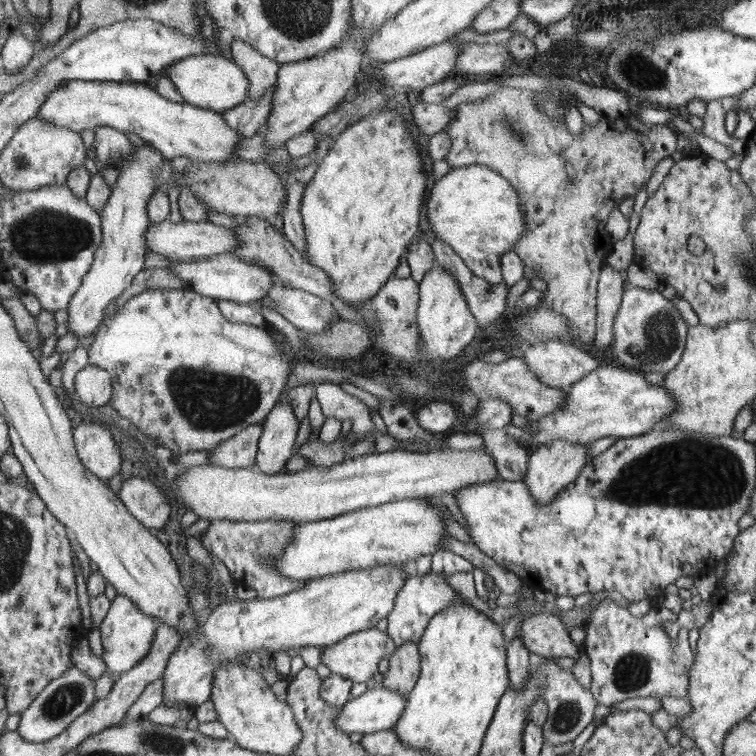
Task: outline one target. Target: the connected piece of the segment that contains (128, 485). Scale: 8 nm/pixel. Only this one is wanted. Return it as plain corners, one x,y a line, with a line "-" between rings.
127,477
119,491
127,511
151,530
158,530
170,519
171,503
160,487
150,480

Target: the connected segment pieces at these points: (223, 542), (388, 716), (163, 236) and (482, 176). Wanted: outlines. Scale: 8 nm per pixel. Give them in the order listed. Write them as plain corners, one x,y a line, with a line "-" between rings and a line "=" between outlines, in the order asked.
215,520
200,536
204,548
212,556
216,556
228,568
234,583
243,594
255,596
258,599
273,599
287,595
307,586
304,581
294,581
288,576
276,572
274,559
280,559
286,543
292,539
292,529
296,522
292,520
264,520
264,521
232,521
=
379,685
362,696
351,696
335,718
335,728
354,734
370,734
393,729
398,724
407,698
=
160,222
147,227
145,244
152,253
168,258
170,262
199,262
210,256
230,254
237,247
234,230
215,226
208,222
=
466,165
450,169
448,174
434,182
431,190
428,189
426,216
427,224
430,225
436,239
448,244
475,276
492,284
503,282
500,256
503,256
504,251
514,250
513,245
525,232
526,221
523,220
515,188
512,188
512,184
502,173
484,165

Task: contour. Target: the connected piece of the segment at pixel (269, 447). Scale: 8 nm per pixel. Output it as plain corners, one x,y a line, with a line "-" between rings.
287,400
277,403
263,422
264,428
259,438
255,468
263,474
278,475
283,472
282,468
293,456
292,447
300,422

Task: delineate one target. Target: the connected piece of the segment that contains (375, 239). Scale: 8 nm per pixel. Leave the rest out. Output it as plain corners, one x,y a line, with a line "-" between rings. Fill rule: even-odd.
388,110
386,112
377,112
368,118
362,118
350,126
342,129
336,134
330,143
328,153
319,162
318,169
314,173
314,177
306,184
303,198
300,206
300,213
302,218
302,225
305,227
305,242
307,253
307,263
311,266
323,269
334,286
334,294
338,298
342,298
346,304
350,306
358,306
362,304
364,300
376,296
376,292
383,288
384,284
390,279
390,276
394,274
398,262
400,262
400,256
402,252
406,250
406,246
410,244
410,240
414,238
414,232
418,230
418,222
420,222
420,206
424,202
424,192
426,192
426,172
424,172
424,164
420,162
422,160
421,152
418,152
417,142
414,142
413,135
408,131
406,122
402,115
395,110

